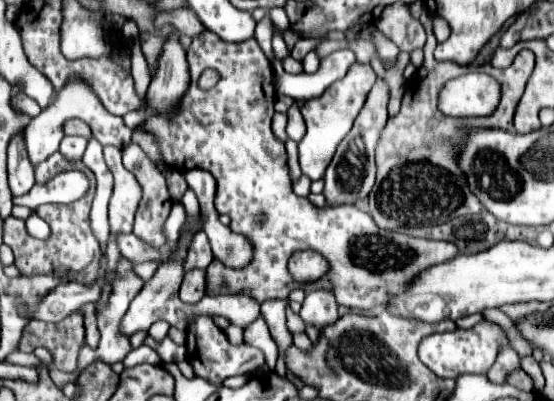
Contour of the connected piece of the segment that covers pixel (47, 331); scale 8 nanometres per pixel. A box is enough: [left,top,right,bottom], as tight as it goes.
[19,311,85,371]

